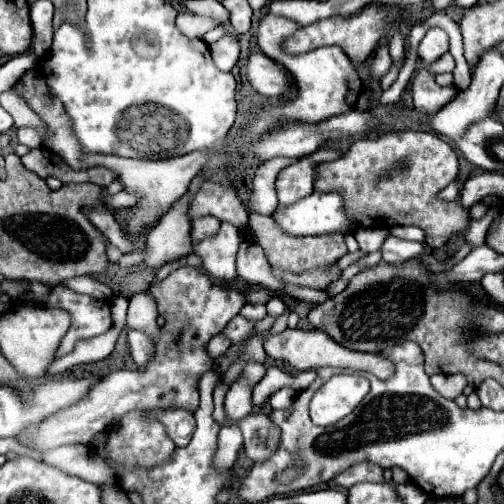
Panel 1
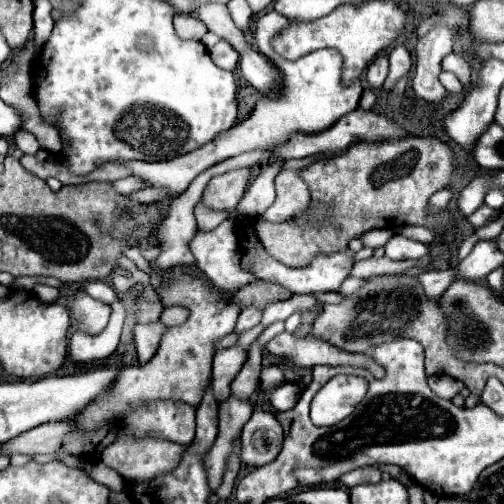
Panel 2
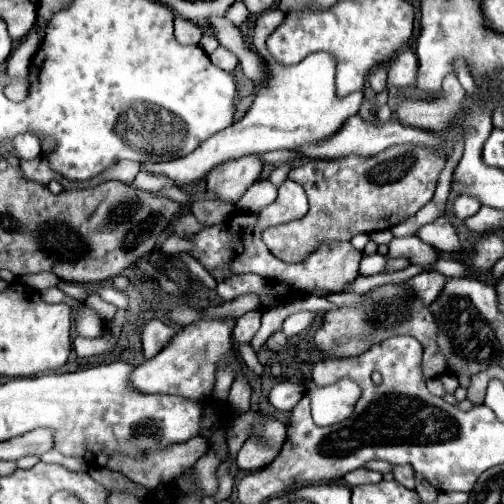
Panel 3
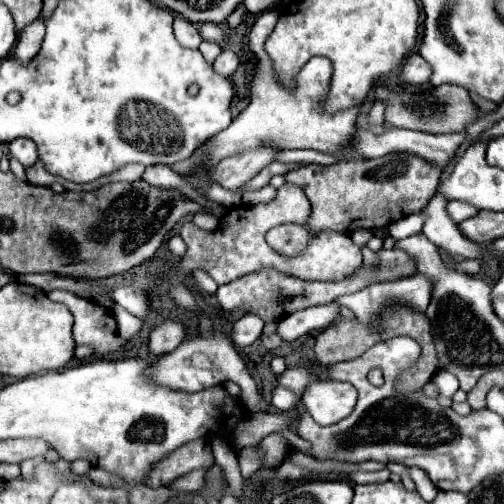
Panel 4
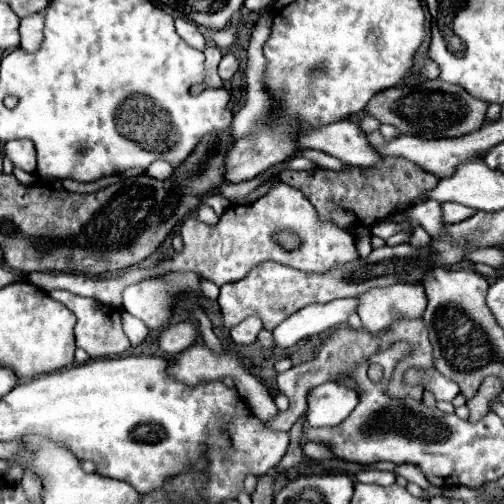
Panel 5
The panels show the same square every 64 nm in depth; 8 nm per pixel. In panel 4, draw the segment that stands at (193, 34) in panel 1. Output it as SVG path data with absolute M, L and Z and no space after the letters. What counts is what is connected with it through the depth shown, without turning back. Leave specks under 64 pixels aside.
M176 16L176 20L174 20L174 34L176 34L178 42L188 48L198 48L202 42L202 36L200 36L196 24L192 24L190 20L184 20L182 16Z

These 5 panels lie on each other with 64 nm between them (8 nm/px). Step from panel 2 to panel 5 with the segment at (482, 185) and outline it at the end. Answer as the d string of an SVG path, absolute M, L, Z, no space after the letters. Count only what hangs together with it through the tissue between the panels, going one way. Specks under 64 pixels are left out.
M444 202L442 204L442 216L444 216L444 222L446 224L452 224L452 222L460 222L460 220L466 220L470 218L474 212L462 204L456 204L456 202Z

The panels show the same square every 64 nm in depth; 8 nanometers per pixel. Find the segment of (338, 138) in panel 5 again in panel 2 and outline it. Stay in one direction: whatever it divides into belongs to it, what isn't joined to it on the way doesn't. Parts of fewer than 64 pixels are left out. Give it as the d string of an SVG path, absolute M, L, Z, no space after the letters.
M272 10L272 12L266 12L260 16L258 26L256 26L256 34L254 34L258 50L282 74L276 98L258 100L246 120L234 124L228 132L222 132L220 136L216 136L216 140L196 148L194 152L188 152L184 156L176 156L176 158L164 160L164 162L126 162L126 166L132 168L132 172L136 176L148 180L152 186L164 186L172 192L172 196L178 196L190 186L190 182L200 172L208 170L210 166L214 166L226 158L232 158L232 156L238 156L238 154L244 154L250 150L270 150L274 146L284 144L294 134L324 132L334 122L338 122L344 114L354 112L358 108L358 100L362 96L362 86L360 86L360 82L356 82L348 88L342 86L342 82L340 82L342 56L336 50L330 50L330 48L316 50L316 52L302 56L296 62L284 60L282 56L272 52L272 46L270 46L272 36L278 34L286 26L288 26L288 18L280 16L276 10Z

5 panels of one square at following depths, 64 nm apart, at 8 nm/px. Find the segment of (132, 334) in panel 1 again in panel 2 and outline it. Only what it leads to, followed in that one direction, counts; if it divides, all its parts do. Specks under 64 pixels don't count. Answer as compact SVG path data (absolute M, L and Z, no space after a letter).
M162 322L136 324L134 340L136 340L136 350L138 350L138 360L140 362L148 362L156 354L164 332L166 332L166 326Z

